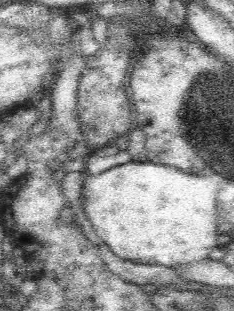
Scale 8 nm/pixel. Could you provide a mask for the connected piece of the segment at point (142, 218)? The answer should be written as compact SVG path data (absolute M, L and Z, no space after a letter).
M138 160L98 174L84 173L81 200L94 232L116 256L172 267L204 260L217 245L216 194L218 190L210 180Z

